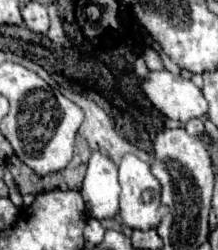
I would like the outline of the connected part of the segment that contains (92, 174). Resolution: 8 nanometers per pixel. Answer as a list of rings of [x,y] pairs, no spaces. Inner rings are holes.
[[[92,153],[80,193],[94,219],[112,219],[118,213],[118,167],[110,157]]]

